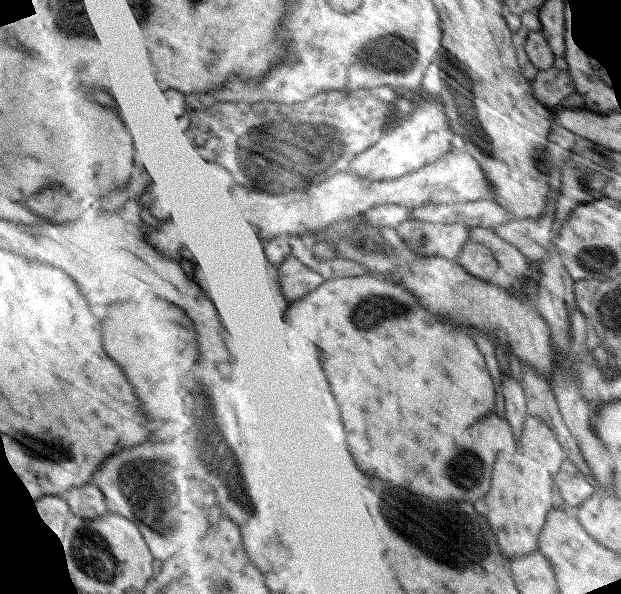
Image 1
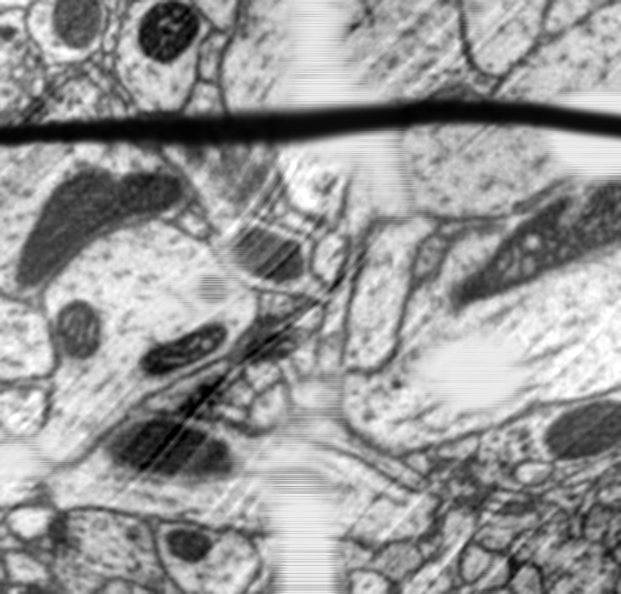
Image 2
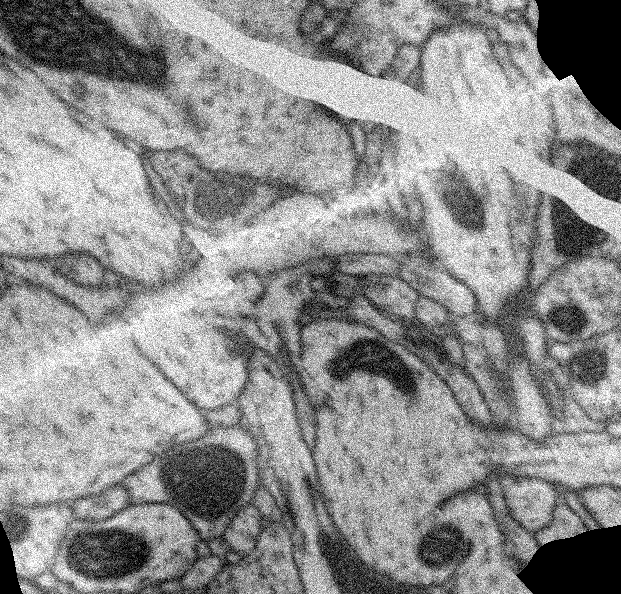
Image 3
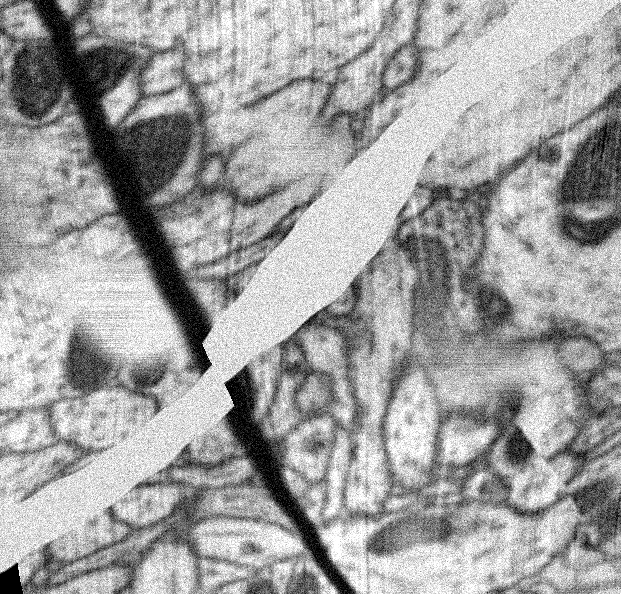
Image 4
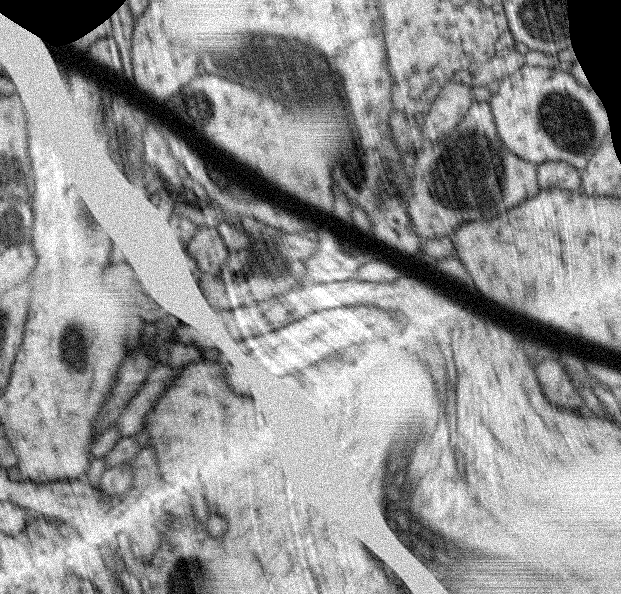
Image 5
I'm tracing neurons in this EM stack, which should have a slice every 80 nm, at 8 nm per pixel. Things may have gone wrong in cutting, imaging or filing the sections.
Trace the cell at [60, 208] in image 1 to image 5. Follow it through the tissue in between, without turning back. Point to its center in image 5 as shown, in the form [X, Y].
[552, 383]

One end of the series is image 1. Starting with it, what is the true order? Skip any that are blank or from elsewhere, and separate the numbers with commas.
1, 4, 3, 5, 2

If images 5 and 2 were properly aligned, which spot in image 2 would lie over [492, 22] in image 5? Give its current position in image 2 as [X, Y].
[78, 81]

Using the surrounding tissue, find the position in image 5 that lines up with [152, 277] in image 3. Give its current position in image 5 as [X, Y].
[496, 342]

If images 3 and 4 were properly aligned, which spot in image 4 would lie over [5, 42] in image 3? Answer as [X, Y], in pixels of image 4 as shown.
[620, 98]

